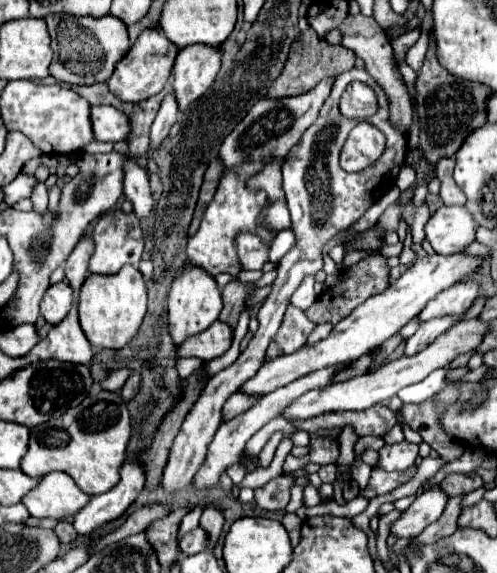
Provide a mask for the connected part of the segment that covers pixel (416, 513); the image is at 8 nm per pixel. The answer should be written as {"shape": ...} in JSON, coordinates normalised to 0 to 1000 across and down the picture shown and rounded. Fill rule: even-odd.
{"shape":[[[885,848],[849,855],[841,862],[841,869],[833,873],[833,880],[805,901],[805,908],[797,908],[789,914],[785,932],[801,935],[801,939],[841,935],[857,918],[865,918],[869,911],[877,911],[885,904],[897,876],[901,876],[897,859],[889,859]]]}

